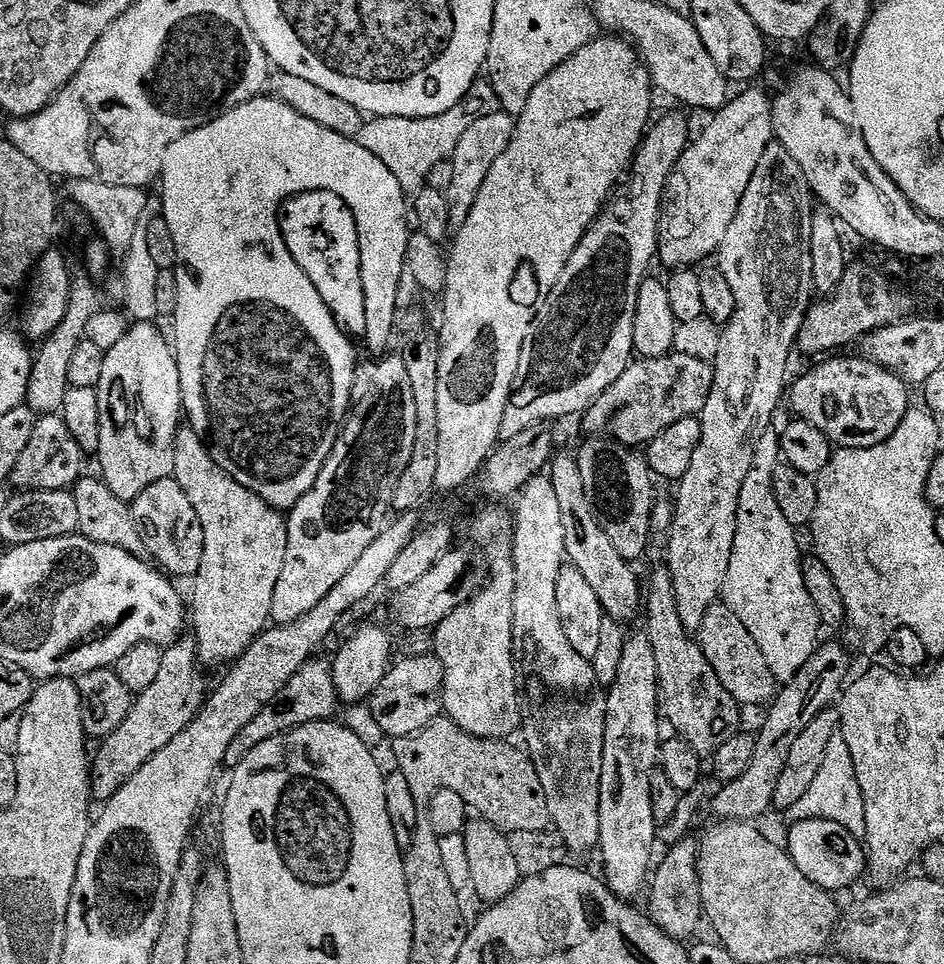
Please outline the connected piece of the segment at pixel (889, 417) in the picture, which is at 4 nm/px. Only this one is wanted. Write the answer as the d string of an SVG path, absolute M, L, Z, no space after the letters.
M848 354L825 359L820 362L825 364L802 373L796 381L793 379L786 392L787 403L792 403L796 411L793 413L799 419L818 426L833 445L842 448L878 446L903 422L910 407L909 385L897 373L873 360L844 355Z

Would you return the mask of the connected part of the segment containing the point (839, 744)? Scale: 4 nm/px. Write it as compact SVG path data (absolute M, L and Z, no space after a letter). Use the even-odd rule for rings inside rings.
M839 734L830 738L823 755L822 766L814 777L814 782L802 800L786 812L789 821L829 820L838 822L838 826L846 826L850 834L866 837L866 810L862 798L862 786L858 786L858 774L854 774L854 758L850 758L850 746L846 746L846 738Z

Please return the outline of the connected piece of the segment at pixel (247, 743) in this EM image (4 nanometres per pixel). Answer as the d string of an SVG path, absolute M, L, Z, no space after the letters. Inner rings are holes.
M313 659L298 669L279 696L271 704L266 705L249 725L242 728L231 742L229 749L226 750L224 764L229 769L237 768L242 758L246 758L250 750L254 750L254 746L262 746L262 742L281 736L283 732L289 732L292 728L301 728L303 724L309 724L315 720L330 720L337 715L335 712L338 697L332 677L331 663L327 661L324 663L318 659Z

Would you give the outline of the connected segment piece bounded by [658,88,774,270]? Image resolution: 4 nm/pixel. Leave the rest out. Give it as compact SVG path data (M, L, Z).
M752 88L741 96L729 99L724 107L709 119L713 120L701 130L700 137L697 140L695 137L689 143L688 149L674 166L664 188L664 205L660 208L658 260L659 263L664 263L668 270L692 270L703 265L707 256L715 257L719 253L726 238L726 230L730 230L730 222L734 222L734 214L738 214L742 194L746 194L746 186L750 186L750 178L754 178L758 158L762 158L768 145L773 143L772 102L773 97L767 96L760 88Z

